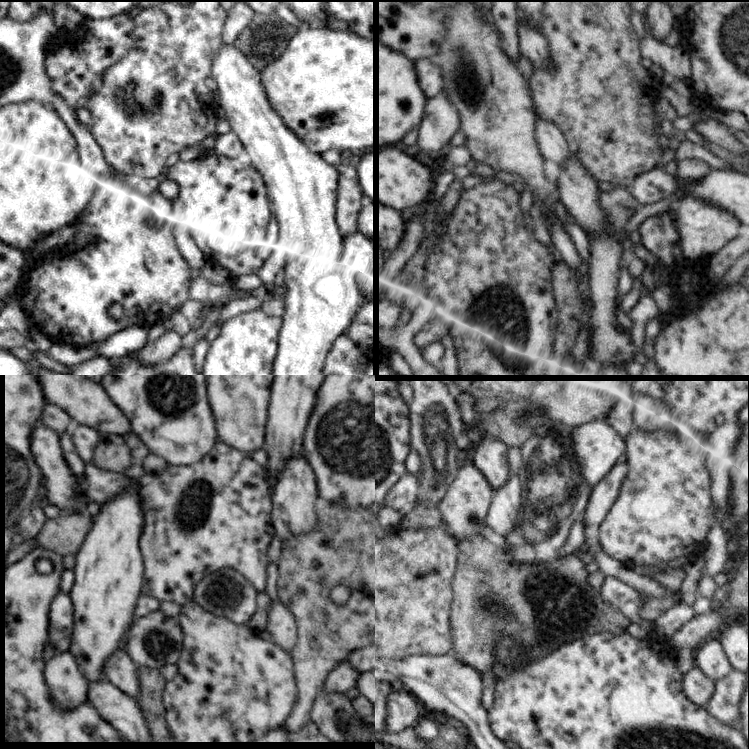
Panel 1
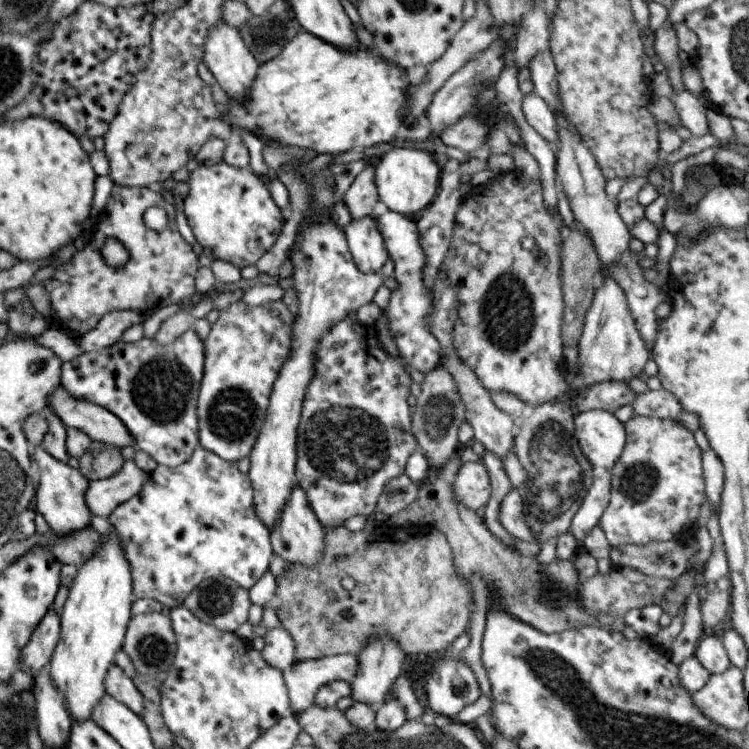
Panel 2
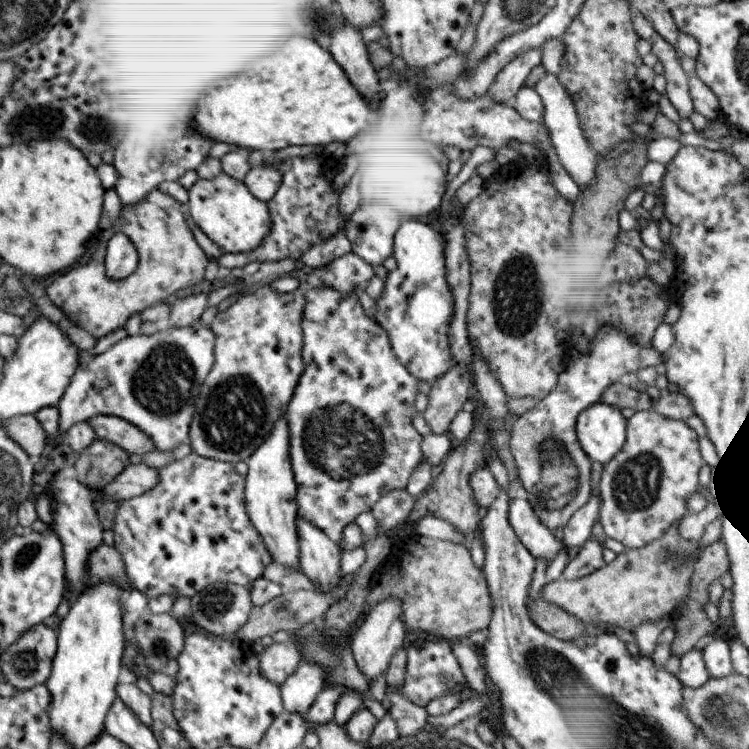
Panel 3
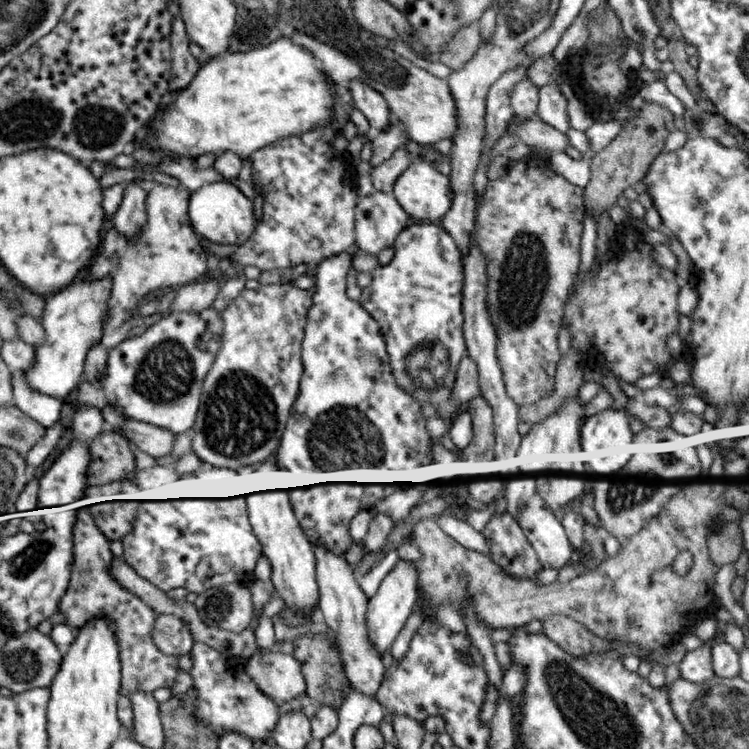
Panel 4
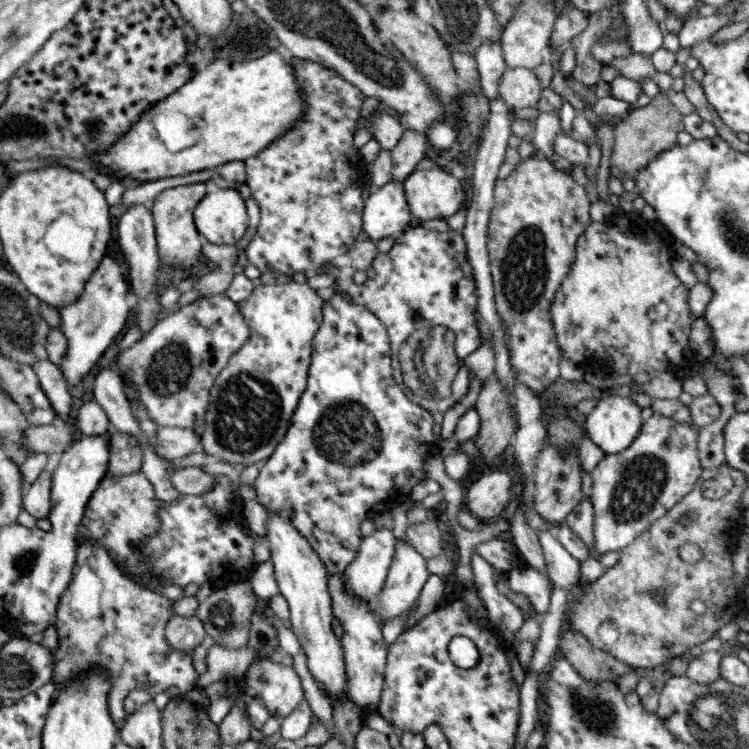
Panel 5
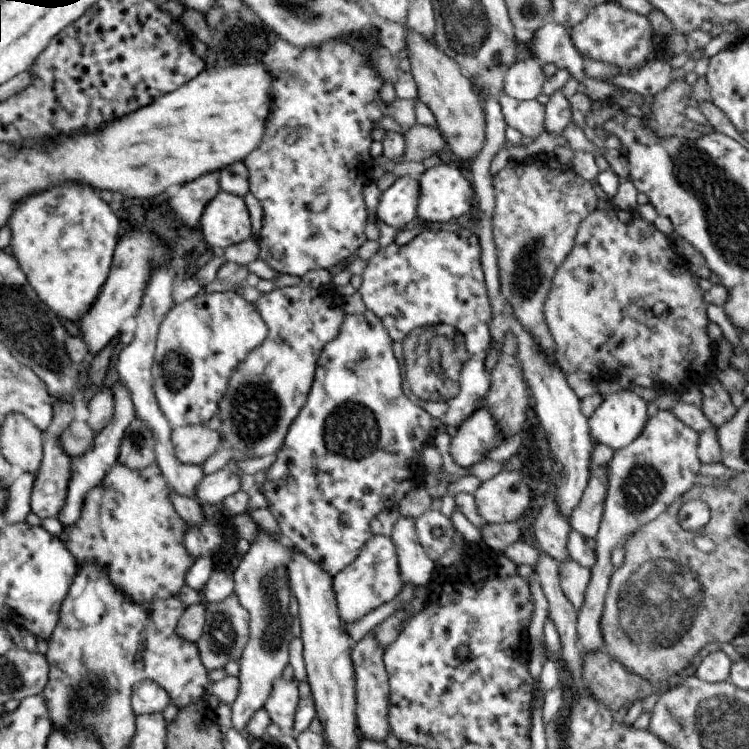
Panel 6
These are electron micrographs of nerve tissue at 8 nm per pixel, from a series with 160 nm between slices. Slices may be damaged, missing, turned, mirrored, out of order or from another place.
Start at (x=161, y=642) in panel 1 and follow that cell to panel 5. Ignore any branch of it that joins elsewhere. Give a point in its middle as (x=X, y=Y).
(x=185, y=634)

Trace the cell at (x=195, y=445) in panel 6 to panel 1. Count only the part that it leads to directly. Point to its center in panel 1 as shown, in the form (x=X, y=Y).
(x=86, y=401)

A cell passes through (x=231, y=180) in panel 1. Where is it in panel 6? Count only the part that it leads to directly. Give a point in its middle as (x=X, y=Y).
(x=225, y=222)

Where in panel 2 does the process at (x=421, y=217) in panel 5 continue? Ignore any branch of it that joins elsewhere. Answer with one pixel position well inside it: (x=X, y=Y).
(x=407, y=180)

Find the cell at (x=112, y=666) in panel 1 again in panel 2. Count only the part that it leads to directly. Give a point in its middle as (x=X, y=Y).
(x=119, y=685)

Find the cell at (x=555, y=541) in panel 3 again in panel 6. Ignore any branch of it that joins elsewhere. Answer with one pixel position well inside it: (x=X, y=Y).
(x=575, y=579)

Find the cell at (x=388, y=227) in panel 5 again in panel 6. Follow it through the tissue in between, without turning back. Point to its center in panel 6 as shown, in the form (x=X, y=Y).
(x=399, y=204)

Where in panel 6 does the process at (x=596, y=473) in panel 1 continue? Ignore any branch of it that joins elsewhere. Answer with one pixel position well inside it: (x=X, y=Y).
(x=620, y=419)

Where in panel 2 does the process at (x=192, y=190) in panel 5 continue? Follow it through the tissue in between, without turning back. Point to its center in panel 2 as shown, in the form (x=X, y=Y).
(x=162, y=270)

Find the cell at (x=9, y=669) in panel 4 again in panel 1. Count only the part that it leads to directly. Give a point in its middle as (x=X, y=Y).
(x=62, y=610)

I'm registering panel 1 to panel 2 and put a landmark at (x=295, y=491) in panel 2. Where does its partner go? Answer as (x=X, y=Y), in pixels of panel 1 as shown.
(x=305, y=485)

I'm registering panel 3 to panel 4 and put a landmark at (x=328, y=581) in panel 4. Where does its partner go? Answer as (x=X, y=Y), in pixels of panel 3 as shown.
(x=327, y=583)

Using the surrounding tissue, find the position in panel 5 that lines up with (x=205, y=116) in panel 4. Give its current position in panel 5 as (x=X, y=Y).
(x=207, y=121)

